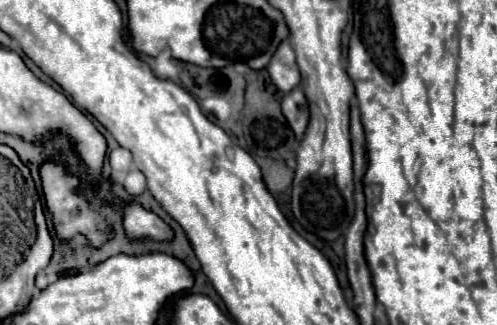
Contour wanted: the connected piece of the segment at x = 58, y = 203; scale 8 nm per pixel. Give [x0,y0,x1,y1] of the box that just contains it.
[41,162,113,246]

